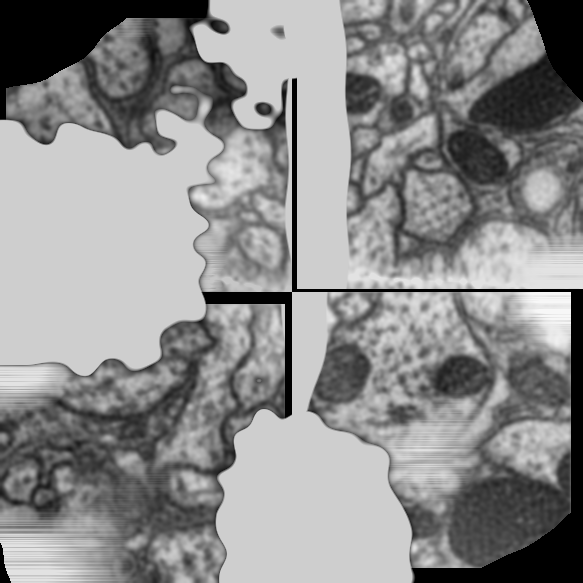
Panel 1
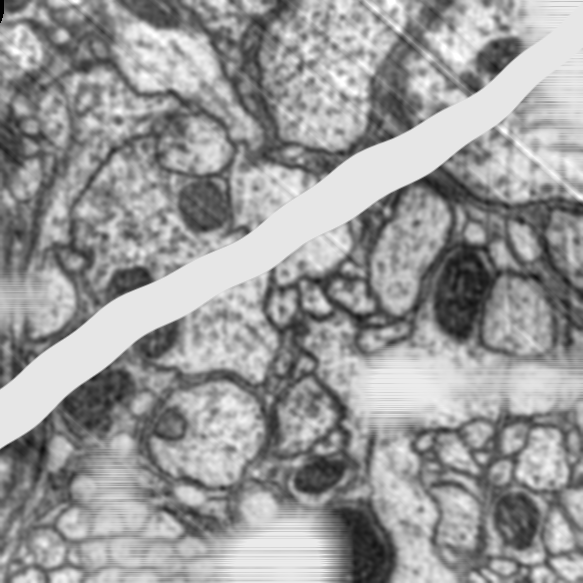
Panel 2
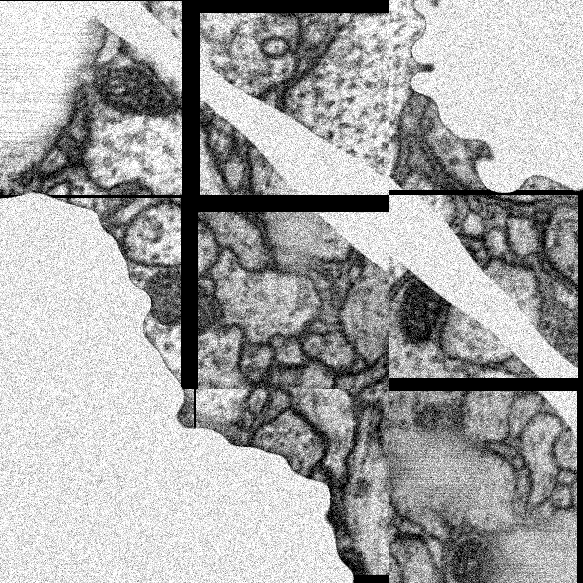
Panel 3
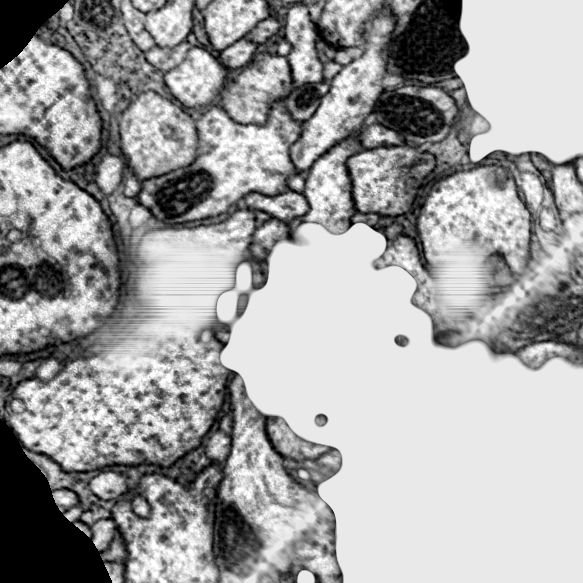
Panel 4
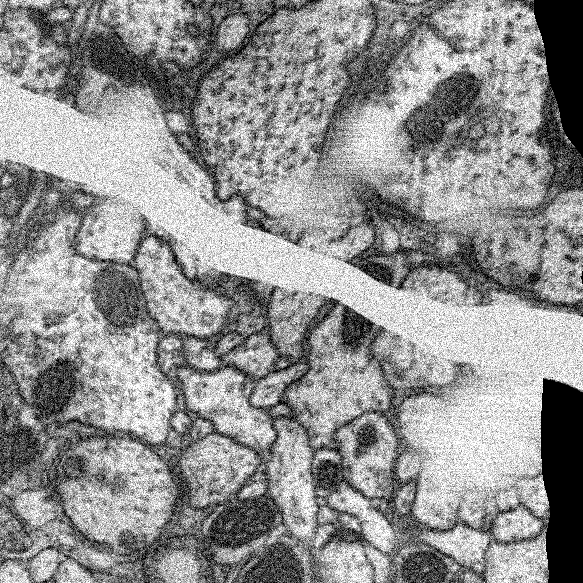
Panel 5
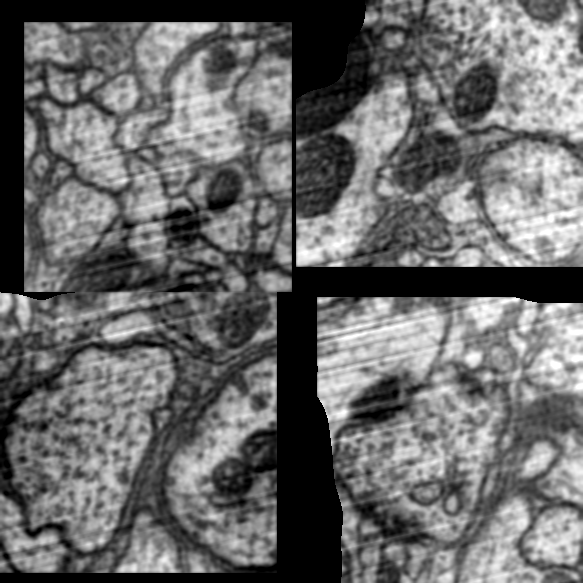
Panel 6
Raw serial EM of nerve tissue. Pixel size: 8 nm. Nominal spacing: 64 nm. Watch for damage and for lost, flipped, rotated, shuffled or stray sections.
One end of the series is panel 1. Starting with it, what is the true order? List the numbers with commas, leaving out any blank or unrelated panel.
1, 6, 5, 4, 3, 2

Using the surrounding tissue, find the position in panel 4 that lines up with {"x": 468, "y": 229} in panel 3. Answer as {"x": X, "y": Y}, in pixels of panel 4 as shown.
{"x": 147, "y": 214}

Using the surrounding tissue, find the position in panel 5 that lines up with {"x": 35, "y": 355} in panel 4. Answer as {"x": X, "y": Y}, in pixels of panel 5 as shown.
{"x": 383, "y": 58}

